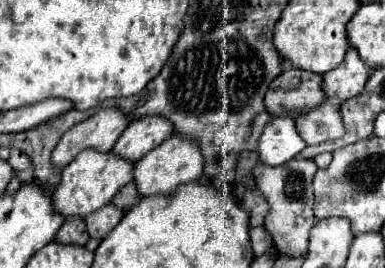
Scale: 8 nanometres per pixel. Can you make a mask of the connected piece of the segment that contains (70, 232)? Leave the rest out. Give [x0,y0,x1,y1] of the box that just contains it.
[55,216,89,246]

